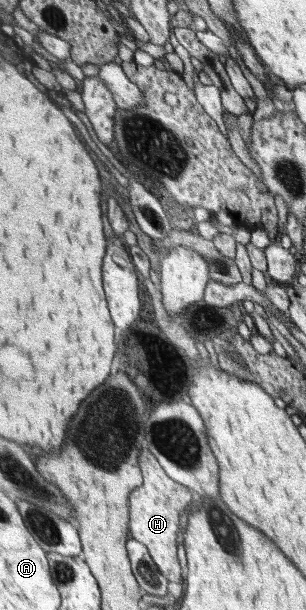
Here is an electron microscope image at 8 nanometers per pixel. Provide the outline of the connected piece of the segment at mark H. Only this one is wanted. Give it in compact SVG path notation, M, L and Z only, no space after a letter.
M144 449L140 455L145 482L130 494L130 538L147 545L160 571L169 581L181 584L184 575L178 559L178 533L182 529L182 515L194 499L193 490L174 481L160 460L148 449Z

